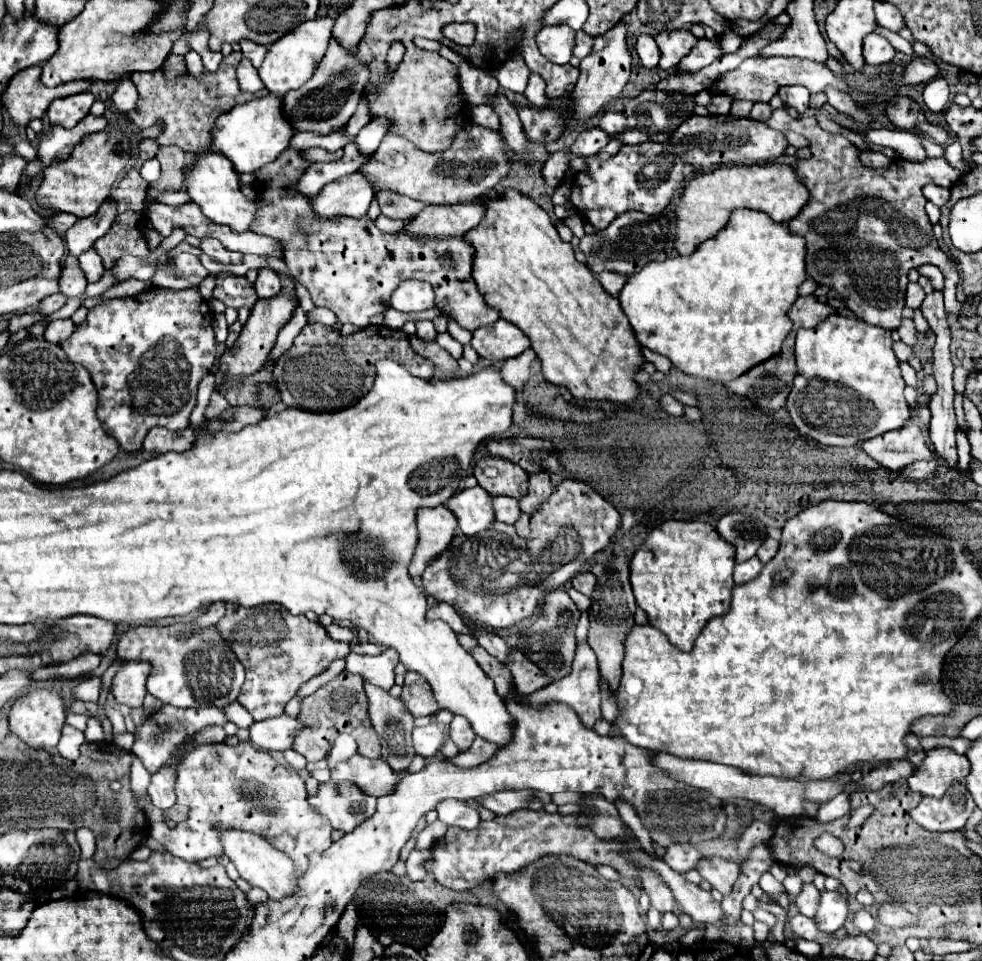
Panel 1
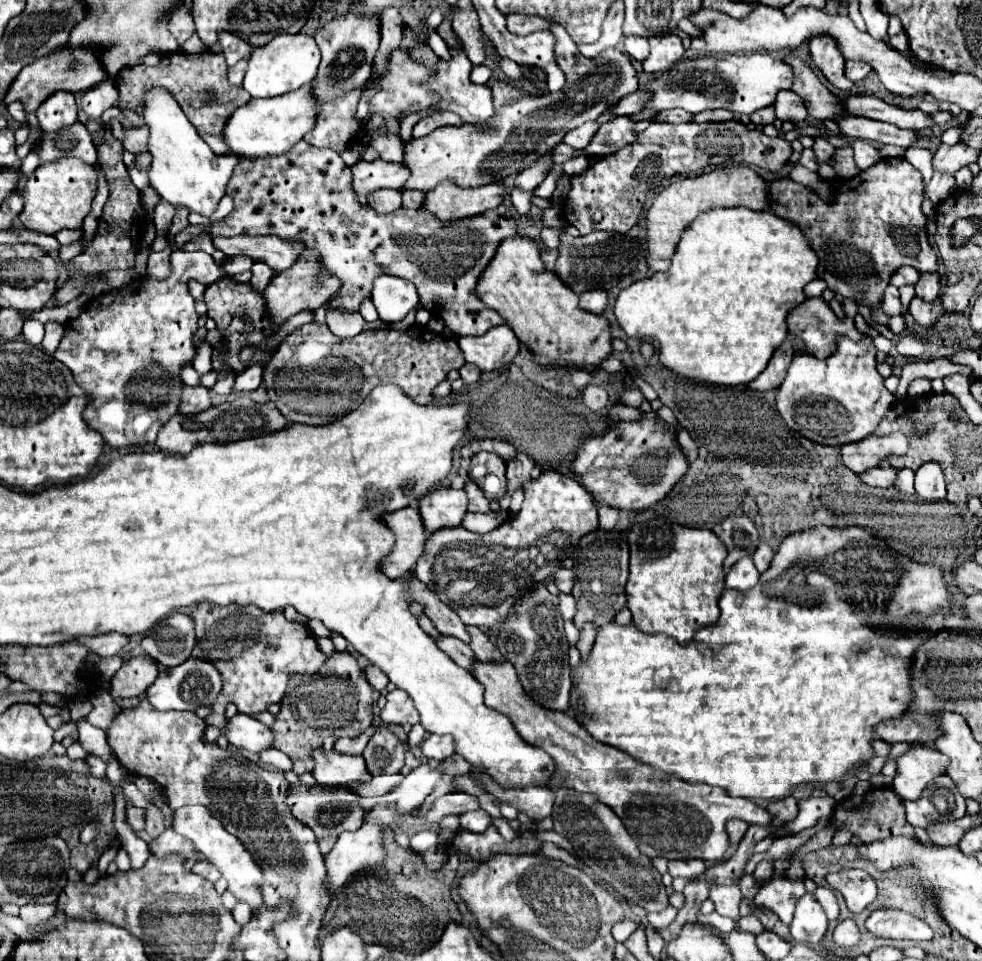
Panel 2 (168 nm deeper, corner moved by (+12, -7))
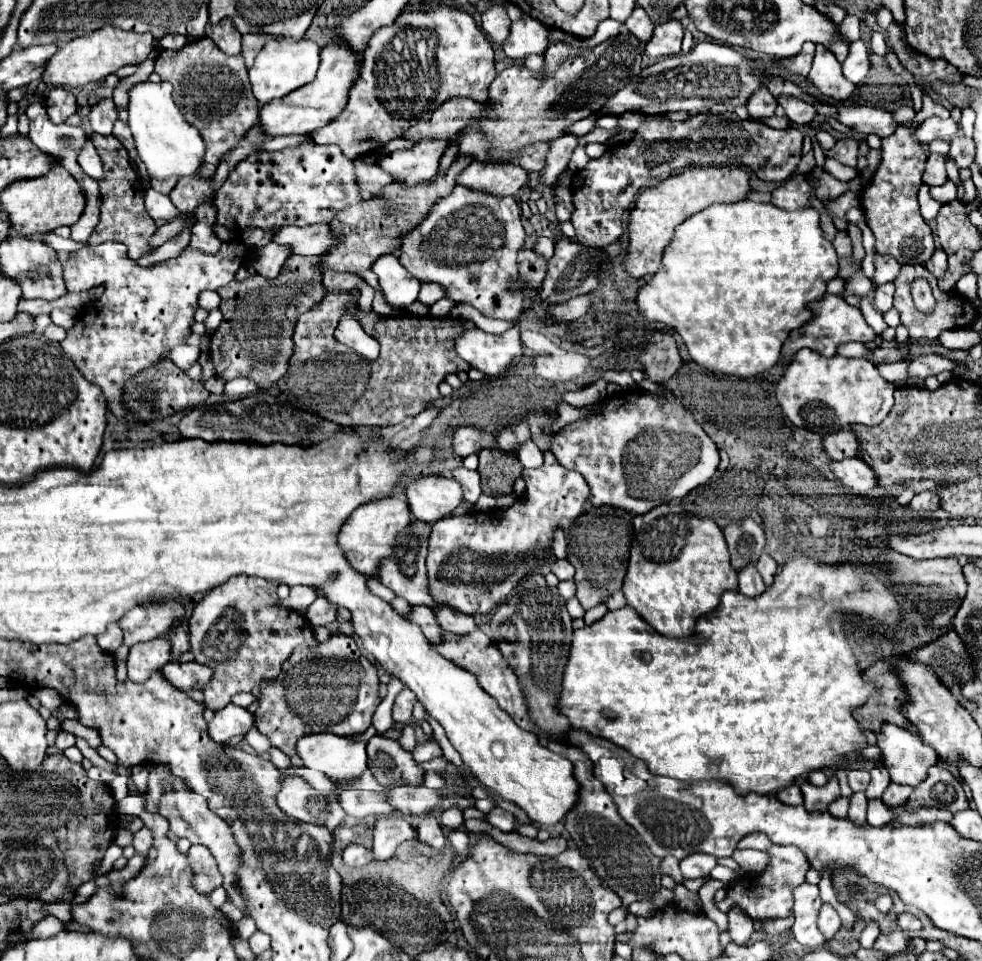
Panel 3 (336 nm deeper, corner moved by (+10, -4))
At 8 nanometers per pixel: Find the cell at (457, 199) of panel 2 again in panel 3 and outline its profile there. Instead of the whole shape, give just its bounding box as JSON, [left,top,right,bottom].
[459,162,529,196]

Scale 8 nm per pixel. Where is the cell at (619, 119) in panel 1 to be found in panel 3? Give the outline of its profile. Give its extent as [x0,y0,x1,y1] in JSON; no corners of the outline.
[539,134,579,186]

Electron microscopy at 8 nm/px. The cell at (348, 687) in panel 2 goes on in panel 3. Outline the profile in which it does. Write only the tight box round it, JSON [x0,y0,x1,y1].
[255,634,379,756]

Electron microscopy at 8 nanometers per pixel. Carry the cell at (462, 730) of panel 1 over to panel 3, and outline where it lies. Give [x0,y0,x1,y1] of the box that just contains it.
[411,740,443,762]

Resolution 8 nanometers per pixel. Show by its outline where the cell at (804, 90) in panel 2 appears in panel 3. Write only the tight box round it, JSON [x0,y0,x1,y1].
[839,106,898,139]

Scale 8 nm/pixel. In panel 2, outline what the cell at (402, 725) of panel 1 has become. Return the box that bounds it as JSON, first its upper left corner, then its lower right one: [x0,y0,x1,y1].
[363,723,405,775]

